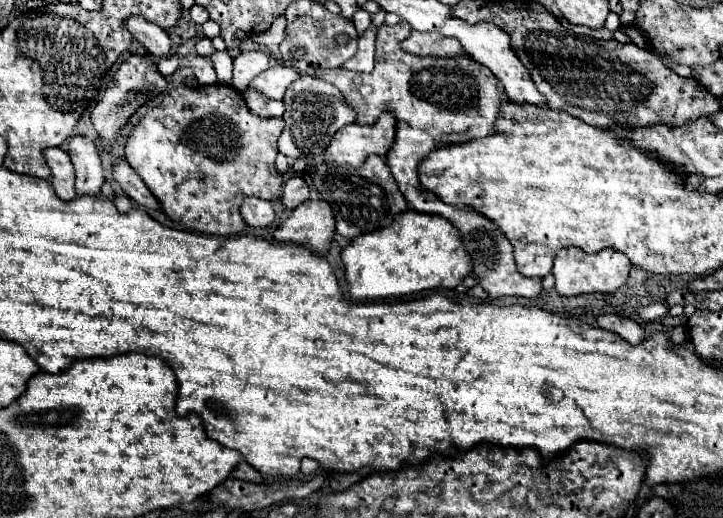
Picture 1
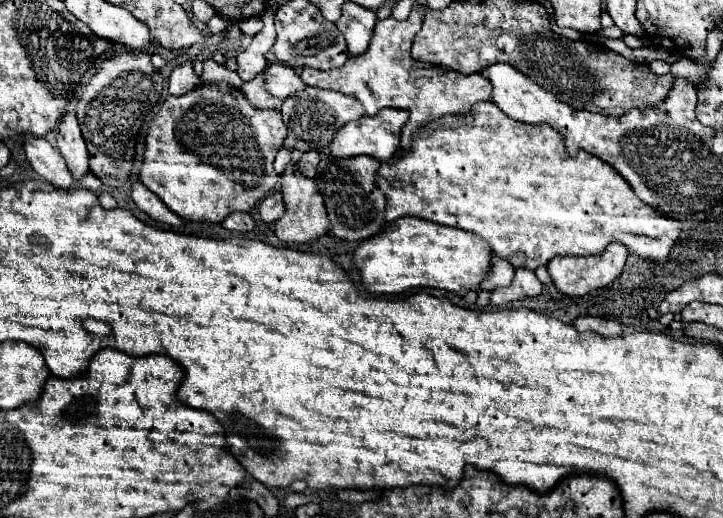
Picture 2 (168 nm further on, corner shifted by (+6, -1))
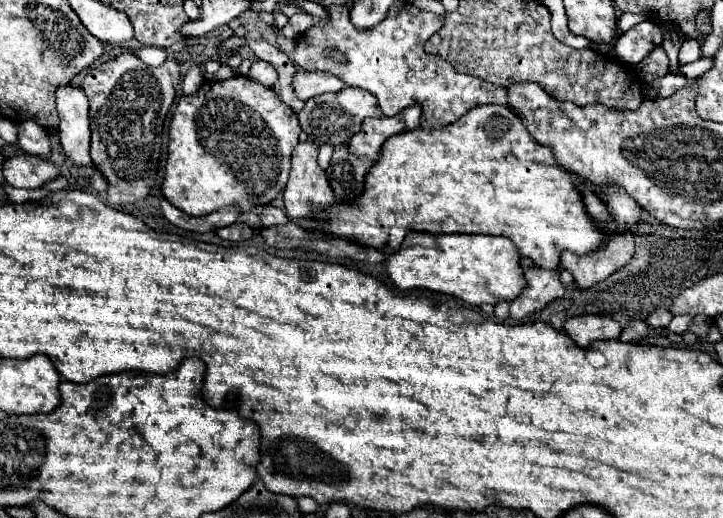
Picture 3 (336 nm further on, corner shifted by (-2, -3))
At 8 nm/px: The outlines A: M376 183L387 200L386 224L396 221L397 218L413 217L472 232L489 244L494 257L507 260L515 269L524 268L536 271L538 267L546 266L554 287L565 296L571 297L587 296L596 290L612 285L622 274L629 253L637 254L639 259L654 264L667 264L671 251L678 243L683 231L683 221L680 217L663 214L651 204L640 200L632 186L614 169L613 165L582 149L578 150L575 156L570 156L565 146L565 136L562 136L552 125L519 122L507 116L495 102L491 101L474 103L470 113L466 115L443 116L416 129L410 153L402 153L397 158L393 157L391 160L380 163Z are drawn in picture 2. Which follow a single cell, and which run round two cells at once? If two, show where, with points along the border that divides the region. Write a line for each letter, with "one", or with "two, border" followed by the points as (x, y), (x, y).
A: two, border (629, 252), (621, 243), (613, 241), (596, 255), (556, 255), (546, 265)

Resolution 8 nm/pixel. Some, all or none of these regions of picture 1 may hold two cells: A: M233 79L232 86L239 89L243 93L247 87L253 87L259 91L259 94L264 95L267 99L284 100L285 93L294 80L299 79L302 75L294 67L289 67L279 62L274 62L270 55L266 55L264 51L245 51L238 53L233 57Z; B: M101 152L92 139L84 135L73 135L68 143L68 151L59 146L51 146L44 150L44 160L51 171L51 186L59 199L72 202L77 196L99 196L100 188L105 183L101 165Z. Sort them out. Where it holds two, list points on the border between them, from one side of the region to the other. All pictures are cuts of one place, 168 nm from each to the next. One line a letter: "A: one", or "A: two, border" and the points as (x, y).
A: two, border (272, 62), (269, 67), (248, 84), (249, 86)
B: two, border (67, 151), (74, 169), (74, 190), (76, 196)

